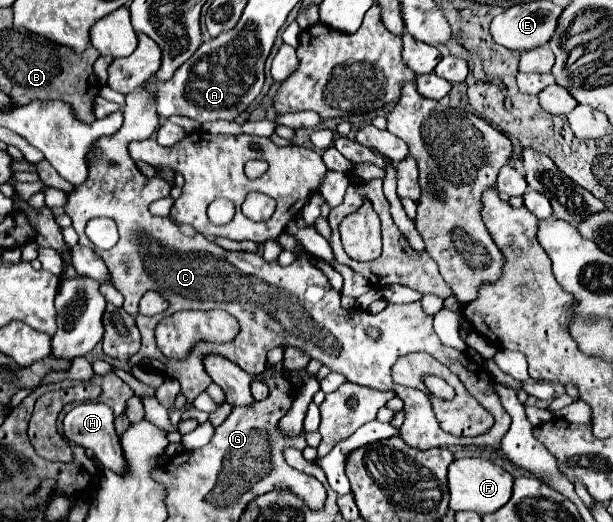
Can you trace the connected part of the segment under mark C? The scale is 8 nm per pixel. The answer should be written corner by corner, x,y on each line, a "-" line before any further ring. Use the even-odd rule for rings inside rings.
141,85
137,91
129,93
129,109
123,109
125,123
113,137
101,137
97,145
93,145
91,153
97,149
97,157
91,159
89,177
83,185
79,185
65,205
65,213
73,219
73,227
79,235
79,243
85,247
93,247
93,243
85,235
85,225
93,217
111,217
119,227
119,243
109,251
99,251
111,277
117,283
117,291
125,297
123,309
135,319
137,329
141,331
141,349
129,361
131,365
153,365
155,371
169,375
181,383
181,391
187,397
187,403
207,389
211,377
205,373
203,357
207,353
217,353
229,357
233,363
241,365
249,375
261,373
265,365
265,355
269,349
277,345
295,345
309,353
313,359
319,359
323,365
331,367
337,373
343,373
349,381
375,387
379,391
393,391
397,397
405,401
405,423
401,427
401,437
405,443
421,449
429,447
449,447
449,445
493,445
499,449
501,437
509,431
511,417
503,409
499,397
489,385
489,373
481,365
473,365
467,353
459,353
457,349
441,345
435,329
433,317
427,315
419,301
407,305
389,303
383,311
371,314
357,308
343,309
339,303
339,291
329,285
329,279
321,269
317,269
307,257
299,257
295,263
283,267
275,261
265,261
259,253
231,253
223,247
211,243
203,235
187,237
179,231
171,217
155,217
149,213
149,205
153,199
167,197
171,187
159,179
147,179
135,165
135,161
127,155
129,141
149,139
159,127
157,101
155,97
-
125,257
129,257
129,273
123,271
-
145,291
161,293
171,307
167,309
171,315
177,311
189,309
223,309
233,315
239,323
239,333
227,343
197,343
189,351
185,359
169,359
155,345
155,327
165,317
159,313
155,317
139,315
139,299
-
377,327
379,339
369,339
367,329
-
425,351
437,357
449,371
453,371
459,381
465,385
469,395
473,395
493,417
495,425
489,433
477,437
455,437
439,429
433,407
429,403
429,395
419,389
405,389
395,385
391,379
391,365
407,353

